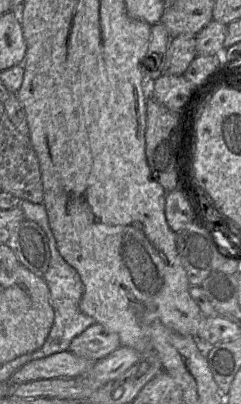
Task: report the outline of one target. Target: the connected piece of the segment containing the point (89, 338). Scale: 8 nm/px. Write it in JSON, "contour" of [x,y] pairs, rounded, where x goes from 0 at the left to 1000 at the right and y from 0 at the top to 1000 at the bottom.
{"contour":[[[390,800],[303,837],[278,869],[324,884],[402,894],[498,856],[485,824],[411,800]]]}

